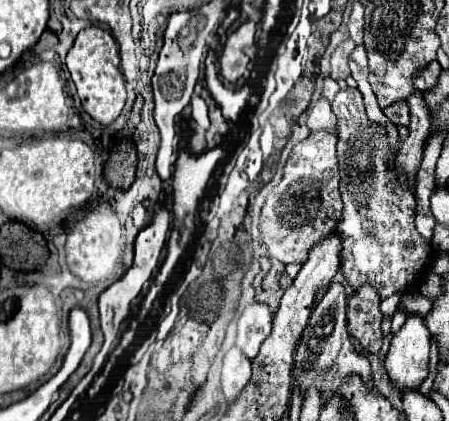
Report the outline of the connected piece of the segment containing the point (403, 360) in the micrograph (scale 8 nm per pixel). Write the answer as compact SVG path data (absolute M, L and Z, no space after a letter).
M409 314L399 332L391 338L391 348L385 358L385 368L397 388L419 388L419 384L429 374L429 352L431 352L431 332L425 326L425 318Z

